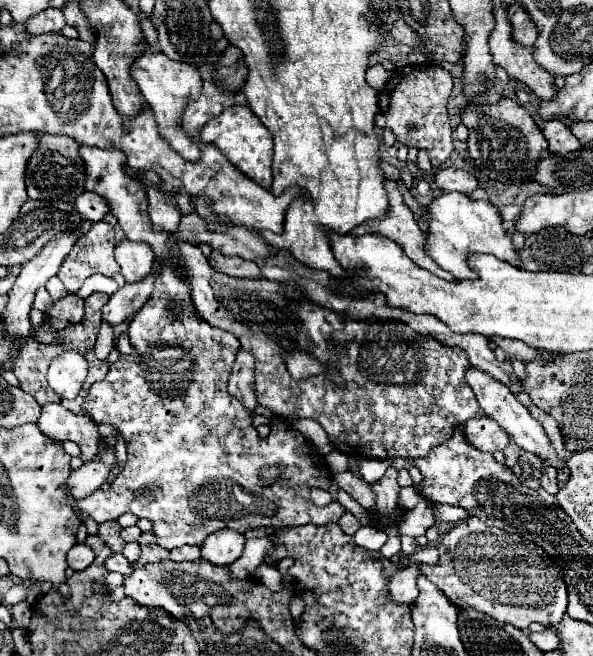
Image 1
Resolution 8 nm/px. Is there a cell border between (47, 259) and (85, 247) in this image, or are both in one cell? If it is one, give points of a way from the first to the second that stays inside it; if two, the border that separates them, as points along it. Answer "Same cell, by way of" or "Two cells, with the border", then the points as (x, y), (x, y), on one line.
Two cells, with the border (57, 276), (59, 267), (63, 264), (65, 257), (71, 252), (73, 245), (80, 239), (81, 233)

